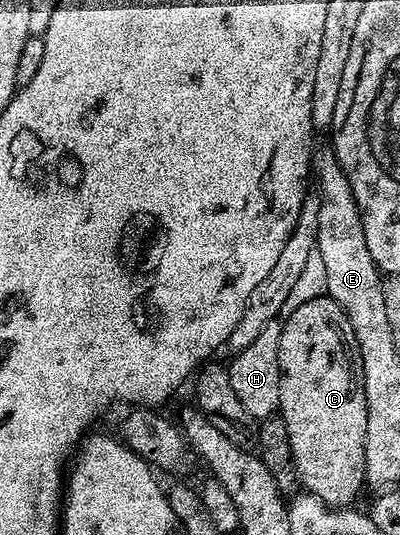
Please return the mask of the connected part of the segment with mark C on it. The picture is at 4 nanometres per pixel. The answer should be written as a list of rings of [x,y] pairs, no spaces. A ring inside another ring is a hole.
[[[323,297],[316,301],[308,301],[296,309],[296,313],[285,316],[282,332],[280,333],[280,405],[278,406],[280,417],[286,422],[288,429],[288,441],[292,441],[292,457],[298,470],[298,478],[301,486],[309,494],[315,495],[320,501],[324,501],[327,507],[335,509],[346,509],[366,483],[366,458],[364,449],[366,448],[366,430],[368,429],[368,409],[366,408],[366,398],[364,397],[364,377],[362,376],[362,362],[360,361],[360,349],[356,341],[356,333],[352,333],[352,325],[348,325],[348,317],[340,305],[329,297]]]

